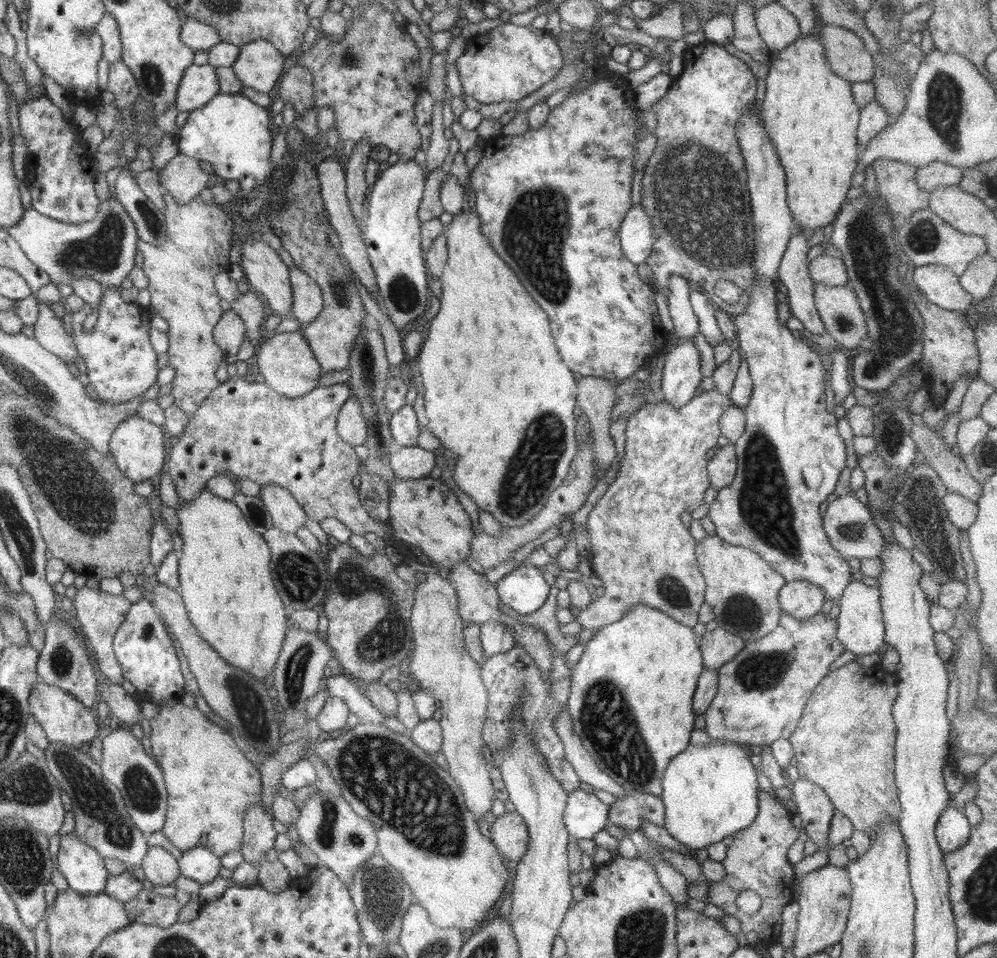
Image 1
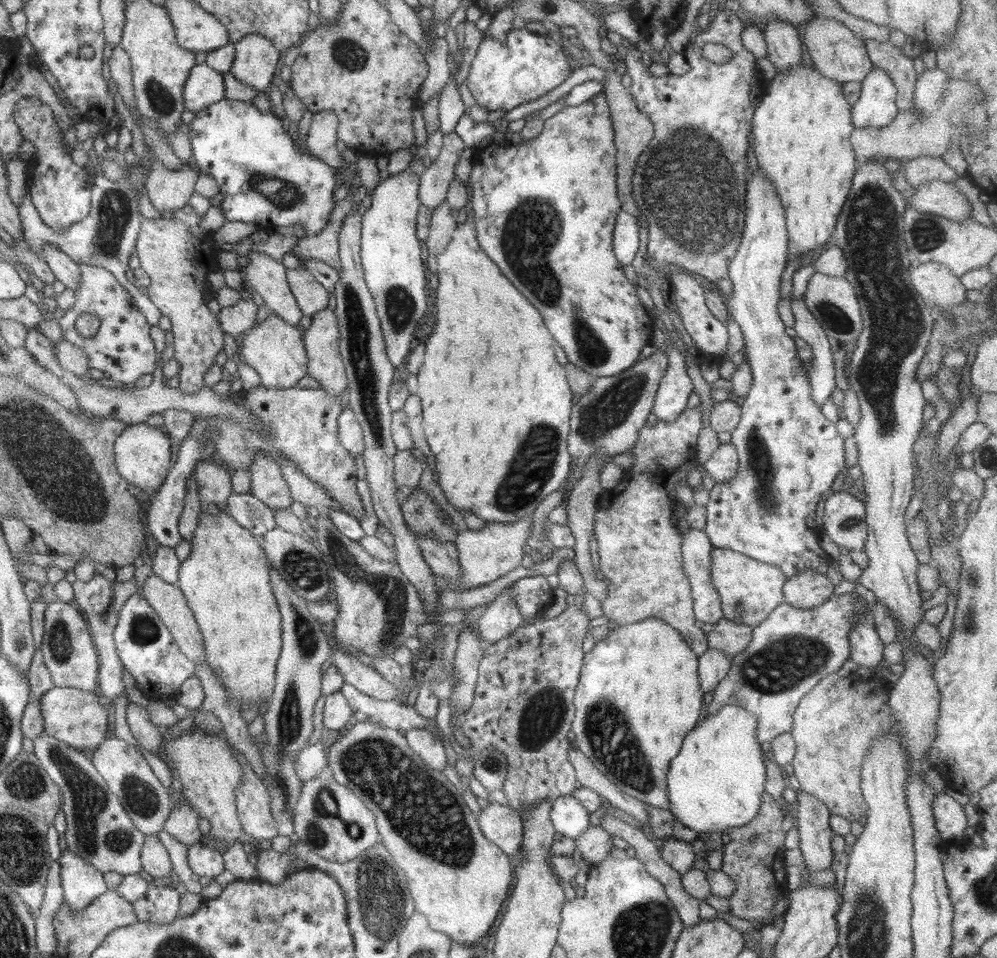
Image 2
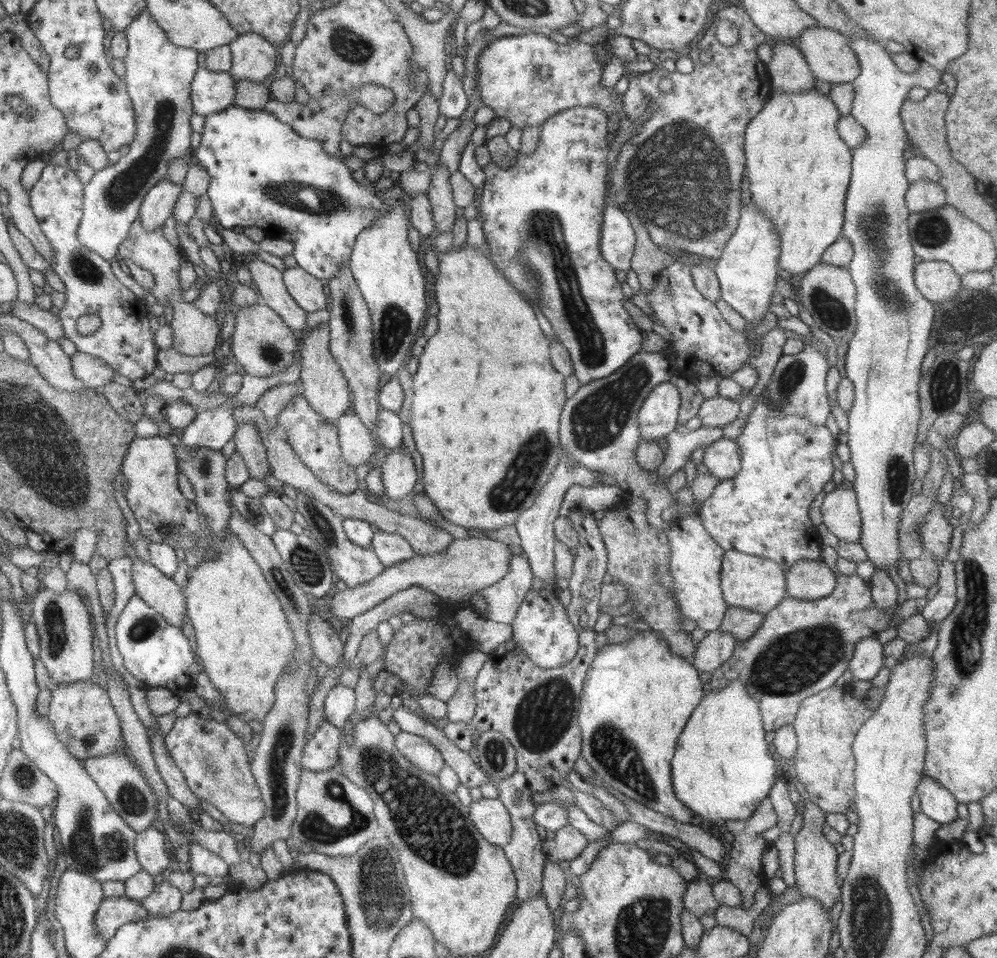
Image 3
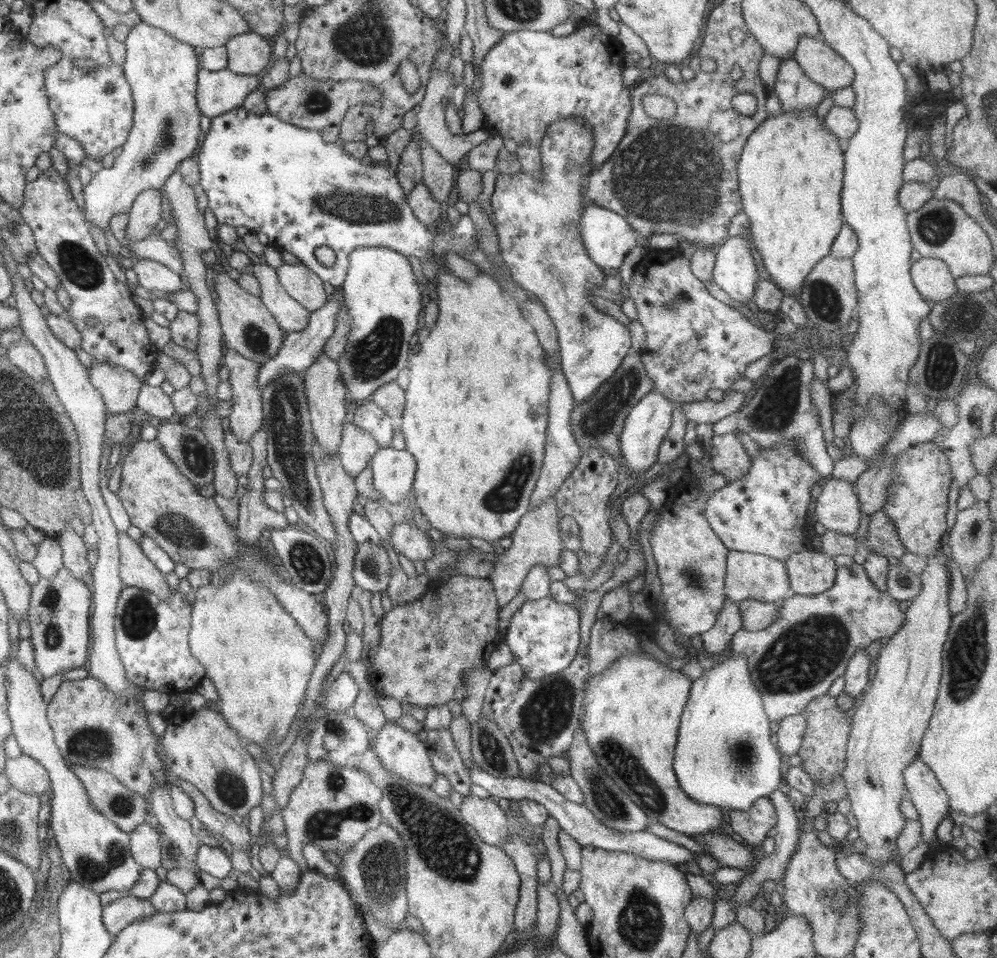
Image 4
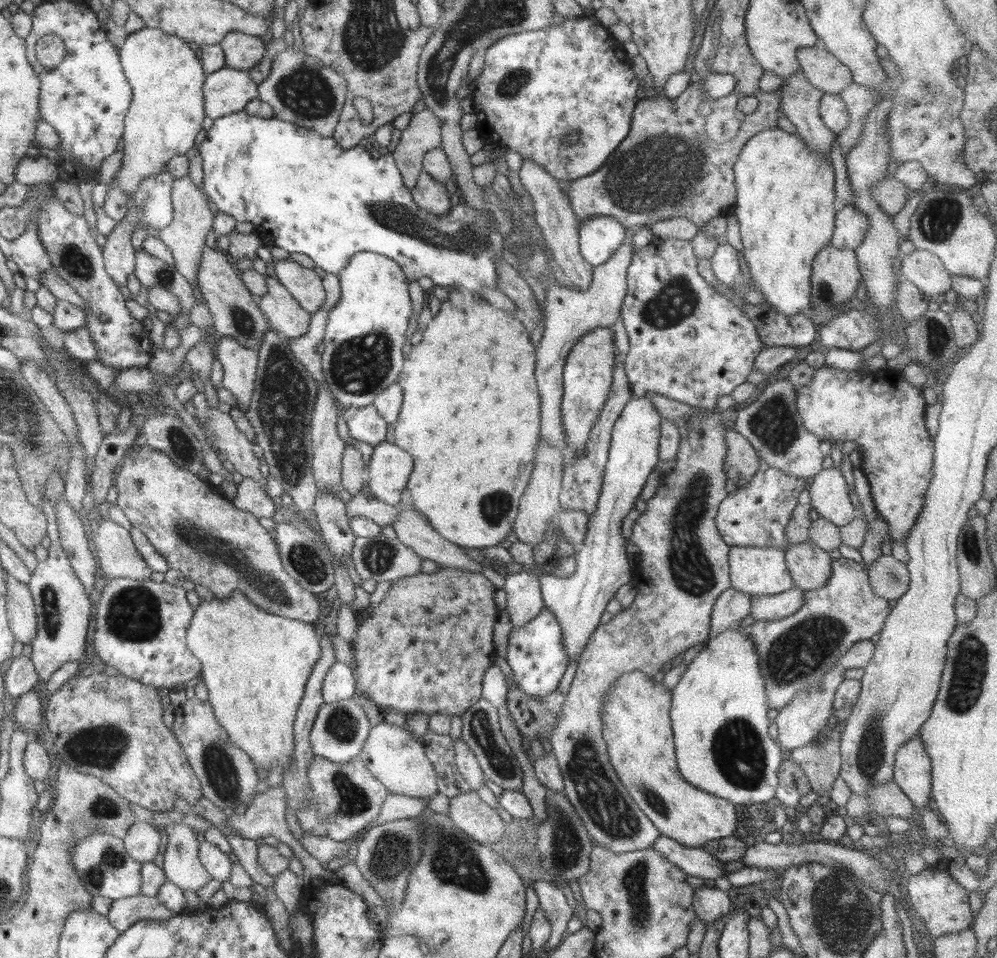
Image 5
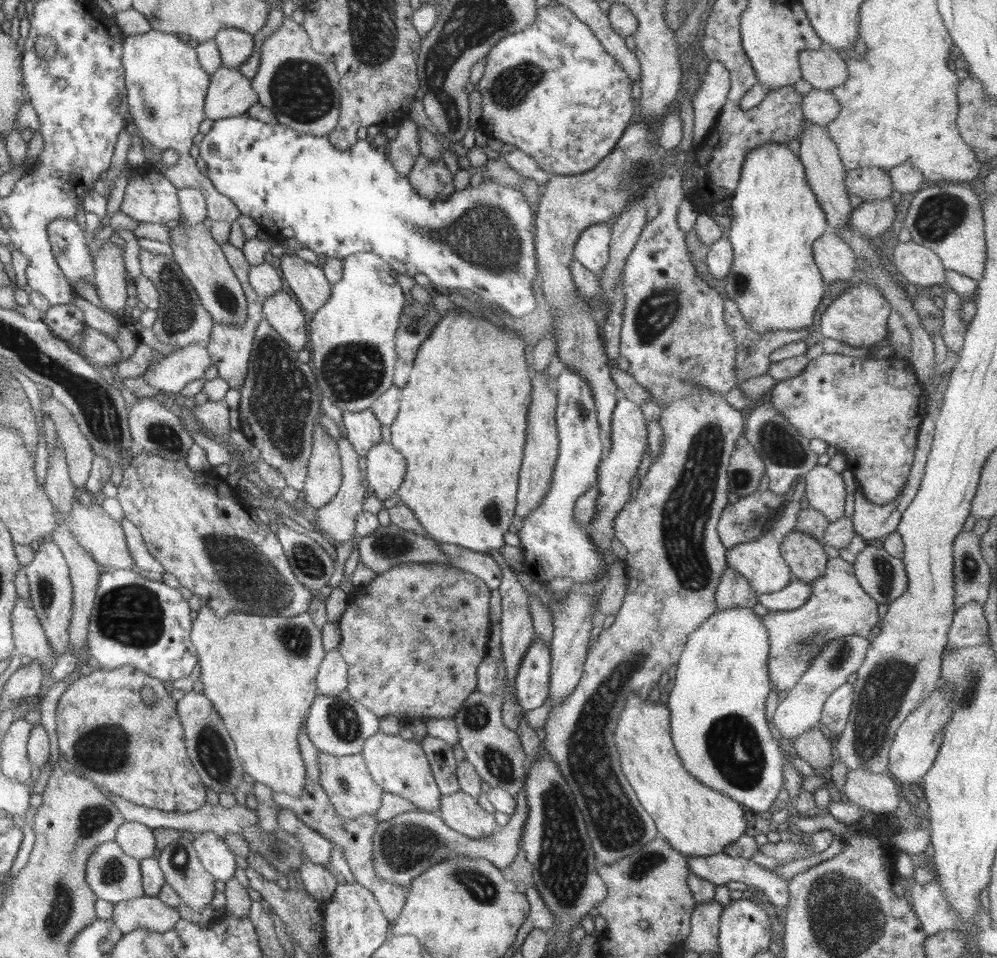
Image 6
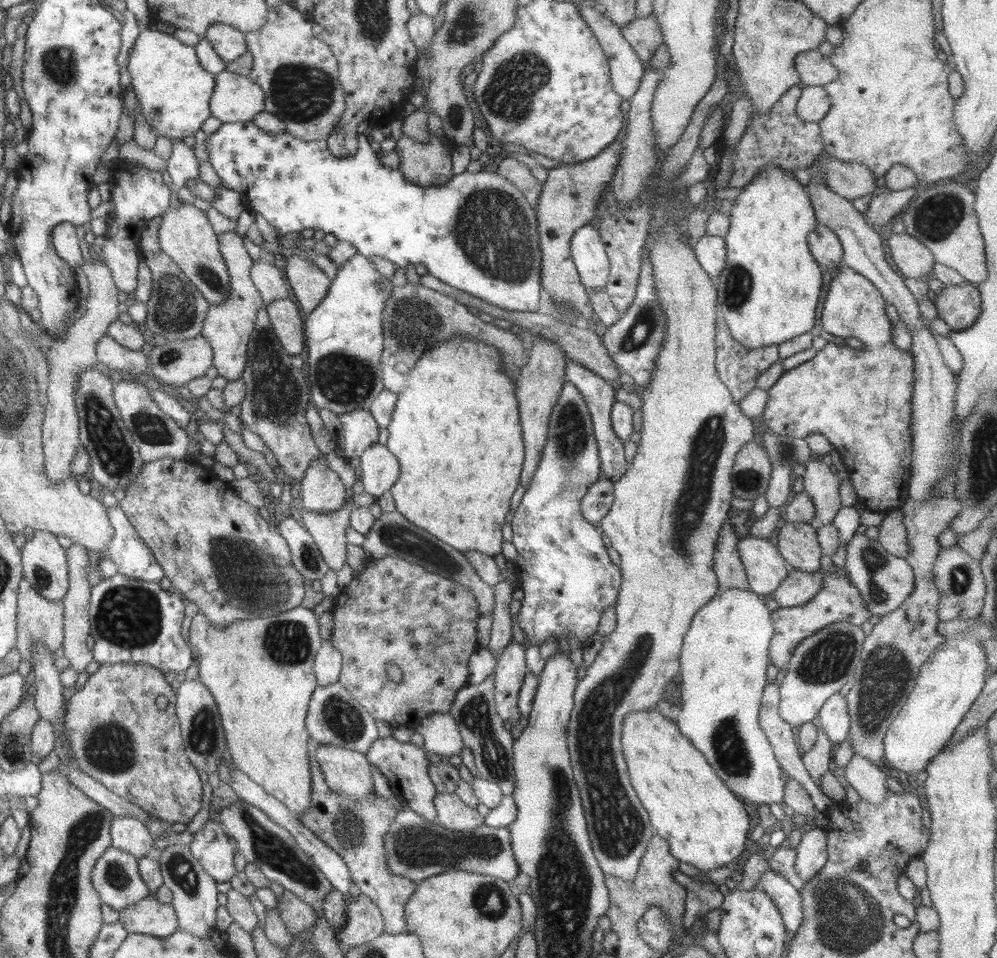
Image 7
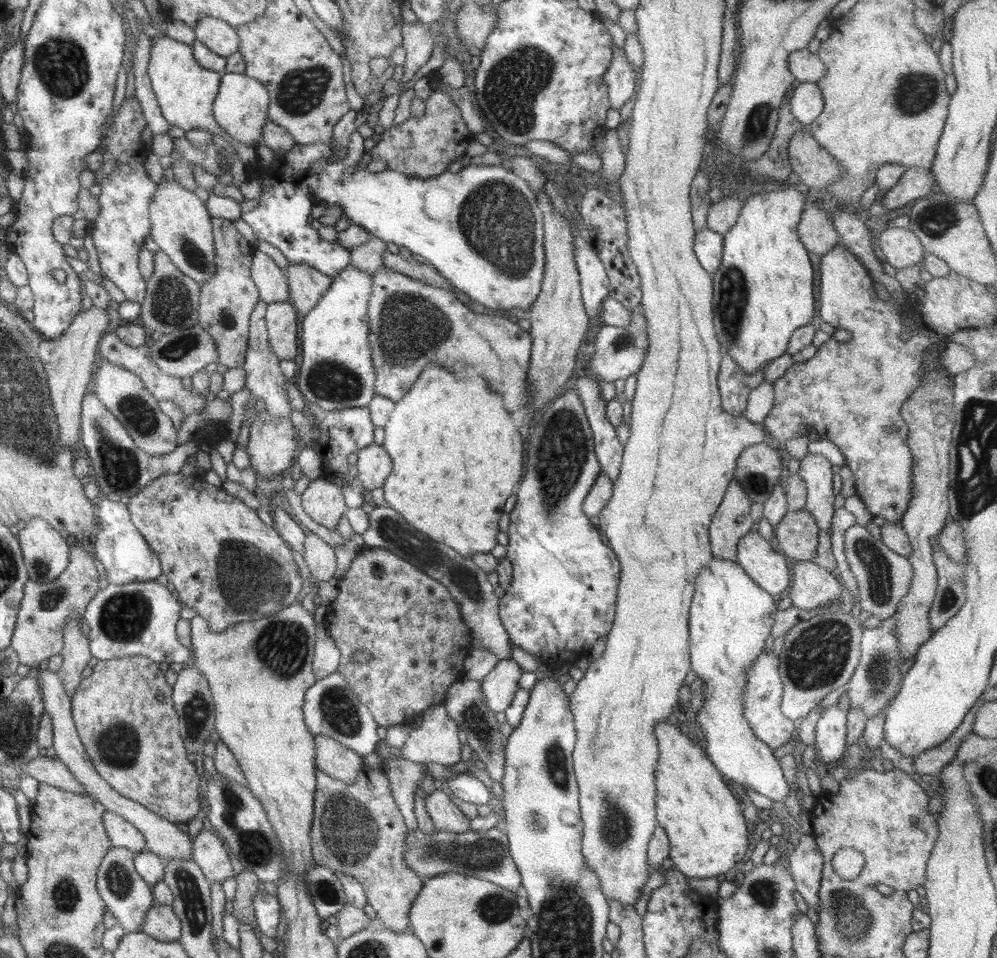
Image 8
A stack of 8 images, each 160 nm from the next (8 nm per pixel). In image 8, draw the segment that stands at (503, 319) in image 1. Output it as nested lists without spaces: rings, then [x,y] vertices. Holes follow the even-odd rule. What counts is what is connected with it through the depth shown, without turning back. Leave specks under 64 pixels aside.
[[[430,366],[422,370],[410,392],[395,402],[389,421],[384,426],[382,447],[390,455],[392,470],[381,486],[387,505],[402,514],[416,530],[434,538],[471,558],[478,553],[490,553],[497,544],[498,518],[504,502],[512,496],[514,486],[522,478],[522,436],[506,412],[502,398],[492,390],[466,390],[480,382],[458,380],[452,372]]]

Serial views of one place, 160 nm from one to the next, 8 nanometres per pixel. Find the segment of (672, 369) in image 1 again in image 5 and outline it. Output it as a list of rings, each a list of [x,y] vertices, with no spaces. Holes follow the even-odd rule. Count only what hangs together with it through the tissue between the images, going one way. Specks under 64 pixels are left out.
[[[632,397],[625,404],[611,432],[609,457],[595,513],[589,518],[587,535],[584,537],[582,548],[573,556],[577,562],[576,570],[568,578],[554,576],[548,570],[546,575],[539,577],[543,603],[554,613],[555,619],[562,627],[562,640],[568,664],[582,656],[582,652],[584,652],[584,648],[586,648],[593,632],[607,617],[605,612],[606,604],[608,604],[610,599],[614,598],[620,586],[630,581],[635,581],[631,564],[626,554],[625,544],[627,540],[622,535],[621,526],[622,520],[635,507],[635,502],[642,492],[642,487],[646,484],[649,474],[659,462],[658,448],[659,436],[662,433],[661,419],[649,398]]]

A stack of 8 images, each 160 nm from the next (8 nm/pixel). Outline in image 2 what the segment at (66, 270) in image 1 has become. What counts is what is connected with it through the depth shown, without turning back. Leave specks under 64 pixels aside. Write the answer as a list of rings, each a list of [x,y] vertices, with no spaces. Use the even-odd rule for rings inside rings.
[[[144,142],[145,149],[145,160],[137,160],[137,164],[135,166],[125,166],[124,170],[126,170],[126,174],[124,174],[124,179],[120,179],[120,181],[110,182],[103,175],[95,175],[91,192],[91,206],[90,213],[88,213],[88,217],[85,217],[80,222],[72,224],[70,226],[70,230],[68,232],[52,232],[50,228],[46,227],[46,224],[42,224],[42,220],[40,220],[40,216],[36,211],[36,208],[33,206],[30,192],[27,191],[26,195],[23,199],[22,204],[18,208],[20,221],[22,222],[22,233],[24,234],[24,239],[26,239],[26,243],[28,243],[28,247],[30,247],[30,251],[35,253],[38,257],[42,257],[42,249],[44,249],[44,245],[52,245],[52,247],[56,246],[56,249],[59,249],[60,252],[68,255],[72,261],[75,263],[81,264],[91,264],[92,266],[100,266],[109,270],[114,278],[128,291],[130,296],[132,297],[132,302],[134,302],[137,309],[144,316],[150,327],[156,326],[159,324],[159,319],[162,317],[161,311],[154,305],[154,303],[150,300],[149,296],[146,296],[140,292],[138,286],[136,284],[131,283],[126,279],[126,271],[129,269],[128,261],[130,257],[135,254],[136,251],[136,240],[138,237],[138,232],[142,230],[142,223],[144,221],[143,217],[140,215],[140,196],[142,194],[147,194],[146,192],[146,176],[148,176],[148,172],[150,172],[149,164],[156,159],[151,146]]]

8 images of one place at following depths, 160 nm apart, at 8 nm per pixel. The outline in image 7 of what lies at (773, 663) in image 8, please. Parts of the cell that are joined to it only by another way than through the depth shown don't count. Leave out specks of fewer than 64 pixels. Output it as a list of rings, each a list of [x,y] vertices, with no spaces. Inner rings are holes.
[[[776,679],[773,683],[766,680],[766,685],[764,685],[764,691],[762,691],[762,699],[760,700],[761,707],[760,713],[758,714],[758,722],[760,728],[762,728],[766,737],[772,745],[772,750],[774,751],[777,761],[780,763],[780,768],[788,774],[789,778],[795,778],[800,785],[806,790],[809,798],[812,800],[813,806],[818,811],[824,813],[828,812],[834,805],[833,802],[828,799],[822,792],[819,786],[814,784],[815,780],[811,778],[809,772],[806,770],[802,760],[802,752],[799,750],[799,744],[792,732],[792,726],[788,725],[786,721],[780,717],[779,704],[780,704],[780,686],[776,684]]]

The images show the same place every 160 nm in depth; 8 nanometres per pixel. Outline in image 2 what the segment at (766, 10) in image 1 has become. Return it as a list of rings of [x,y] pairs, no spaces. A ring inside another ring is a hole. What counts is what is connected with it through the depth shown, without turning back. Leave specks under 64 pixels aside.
[[[780,19],[761,22],[767,44],[767,57],[774,64],[777,74],[785,73],[798,63],[802,63],[802,43],[793,24]]]

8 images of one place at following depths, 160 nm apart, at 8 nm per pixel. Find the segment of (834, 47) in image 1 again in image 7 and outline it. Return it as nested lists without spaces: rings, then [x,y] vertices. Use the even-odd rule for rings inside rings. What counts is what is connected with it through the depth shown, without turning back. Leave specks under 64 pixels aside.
[[[808,50],[798,54],[795,67],[800,80],[808,86],[824,86],[839,75],[838,69],[820,51]]]

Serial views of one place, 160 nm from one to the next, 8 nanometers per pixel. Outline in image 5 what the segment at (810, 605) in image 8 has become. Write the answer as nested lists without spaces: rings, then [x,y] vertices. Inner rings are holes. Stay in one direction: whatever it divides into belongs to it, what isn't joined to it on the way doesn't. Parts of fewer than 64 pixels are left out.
[[[794,586],[774,595],[752,595],[751,616],[757,621],[782,620],[792,616],[802,606],[803,594],[804,590]]]

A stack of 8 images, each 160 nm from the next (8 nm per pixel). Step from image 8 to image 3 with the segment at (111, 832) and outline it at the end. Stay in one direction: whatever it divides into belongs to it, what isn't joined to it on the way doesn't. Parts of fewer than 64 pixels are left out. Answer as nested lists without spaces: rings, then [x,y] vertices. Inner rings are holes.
[[[159,824],[137,833],[135,853],[143,870],[151,875],[162,873],[173,859],[170,845]]]

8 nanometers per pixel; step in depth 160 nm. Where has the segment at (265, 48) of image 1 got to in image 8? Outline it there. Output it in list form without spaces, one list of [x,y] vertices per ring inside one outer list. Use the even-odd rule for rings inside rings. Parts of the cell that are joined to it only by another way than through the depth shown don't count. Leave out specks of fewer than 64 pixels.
[[[206,15],[199,19],[193,29],[196,39],[218,56],[228,57],[239,51],[237,30],[224,20]]]

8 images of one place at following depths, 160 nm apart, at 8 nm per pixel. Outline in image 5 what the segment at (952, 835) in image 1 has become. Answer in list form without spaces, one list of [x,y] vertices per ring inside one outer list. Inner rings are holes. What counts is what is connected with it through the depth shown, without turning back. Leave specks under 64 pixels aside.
[[[920,734],[907,740],[896,752],[893,770],[893,780],[918,812],[931,799],[931,760],[925,748]]]

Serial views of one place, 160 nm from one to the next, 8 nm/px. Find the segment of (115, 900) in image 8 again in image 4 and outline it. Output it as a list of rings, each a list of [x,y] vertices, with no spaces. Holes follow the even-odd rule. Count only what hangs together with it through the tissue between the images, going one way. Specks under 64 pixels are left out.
[[[16,655],[8,657],[3,666],[7,681],[9,716],[13,727],[12,735],[18,741],[23,754],[37,760],[48,771],[51,783],[48,827],[50,835],[60,849],[62,862],[70,871],[71,880],[90,888],[97,895],[109,890],[127,893],[144,869],[132,858],[129,849],[130,835],[91,805],[82,782],[64,760],[47,720],[47,703],[43,700],[39,682],[20,666]]]

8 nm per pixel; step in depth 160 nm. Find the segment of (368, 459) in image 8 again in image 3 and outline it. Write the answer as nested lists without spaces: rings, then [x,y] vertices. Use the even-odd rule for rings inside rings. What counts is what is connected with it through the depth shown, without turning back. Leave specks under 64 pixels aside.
[[[407,451],[388,452],[386,455],[384,464],[381,464],[381,482],[385,494],[394,501],[405,501],[418,482],[416,465]]]

